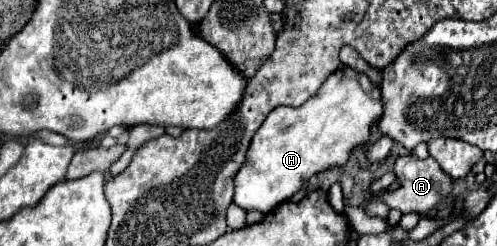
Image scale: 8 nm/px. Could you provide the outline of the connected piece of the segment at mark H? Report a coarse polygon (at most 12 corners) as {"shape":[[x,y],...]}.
{"shape":[[348,66],[252,138],[234,202],[272,212],[342,168],[382,116]]}

